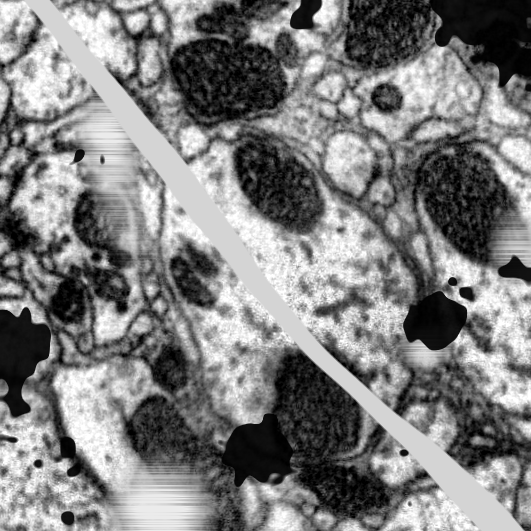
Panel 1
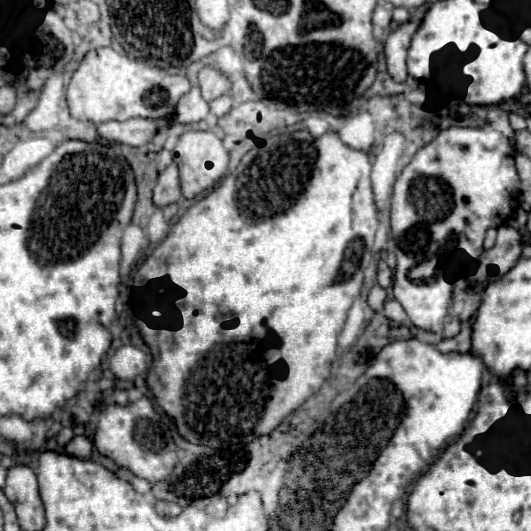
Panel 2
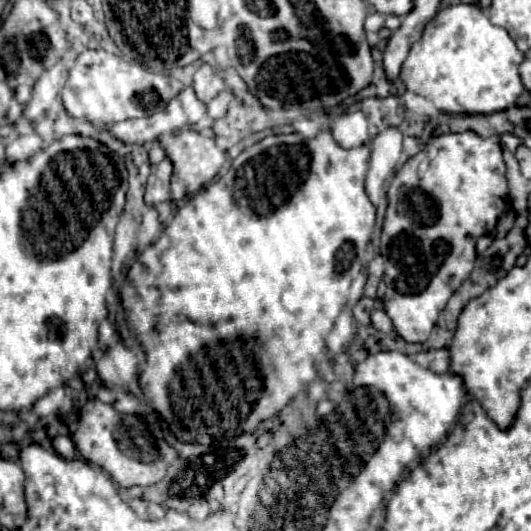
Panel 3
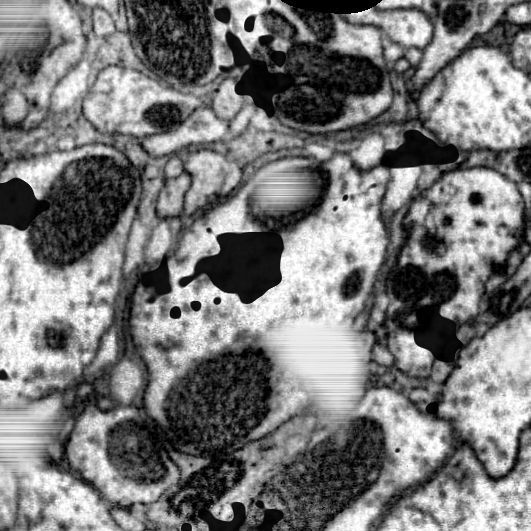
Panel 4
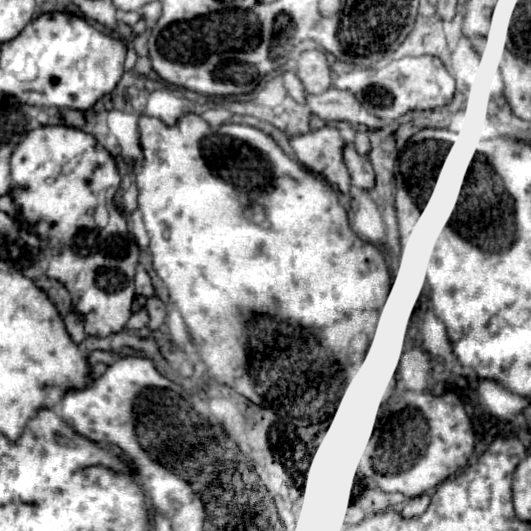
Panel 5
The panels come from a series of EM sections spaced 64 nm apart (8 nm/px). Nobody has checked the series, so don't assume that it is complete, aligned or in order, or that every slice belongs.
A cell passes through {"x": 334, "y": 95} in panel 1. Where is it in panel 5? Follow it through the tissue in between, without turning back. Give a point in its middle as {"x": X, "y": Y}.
{"x": 313, "y": 70}

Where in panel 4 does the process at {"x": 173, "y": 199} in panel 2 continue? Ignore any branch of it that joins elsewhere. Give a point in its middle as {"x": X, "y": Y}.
{"x": 170, "y": 204}

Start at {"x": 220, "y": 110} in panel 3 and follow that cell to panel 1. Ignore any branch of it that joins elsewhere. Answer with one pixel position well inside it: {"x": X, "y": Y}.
{"x": 329, "y": 111}

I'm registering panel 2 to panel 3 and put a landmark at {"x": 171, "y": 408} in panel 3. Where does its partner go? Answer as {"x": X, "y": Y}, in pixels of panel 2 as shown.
{"x": 186, "y": 404}

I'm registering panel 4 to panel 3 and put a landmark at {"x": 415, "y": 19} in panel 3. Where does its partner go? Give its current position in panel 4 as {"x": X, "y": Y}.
{"x": 437, "y": 55}

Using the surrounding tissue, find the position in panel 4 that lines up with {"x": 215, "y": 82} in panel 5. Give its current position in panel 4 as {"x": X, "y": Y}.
{"x": 320, "y": 114}

